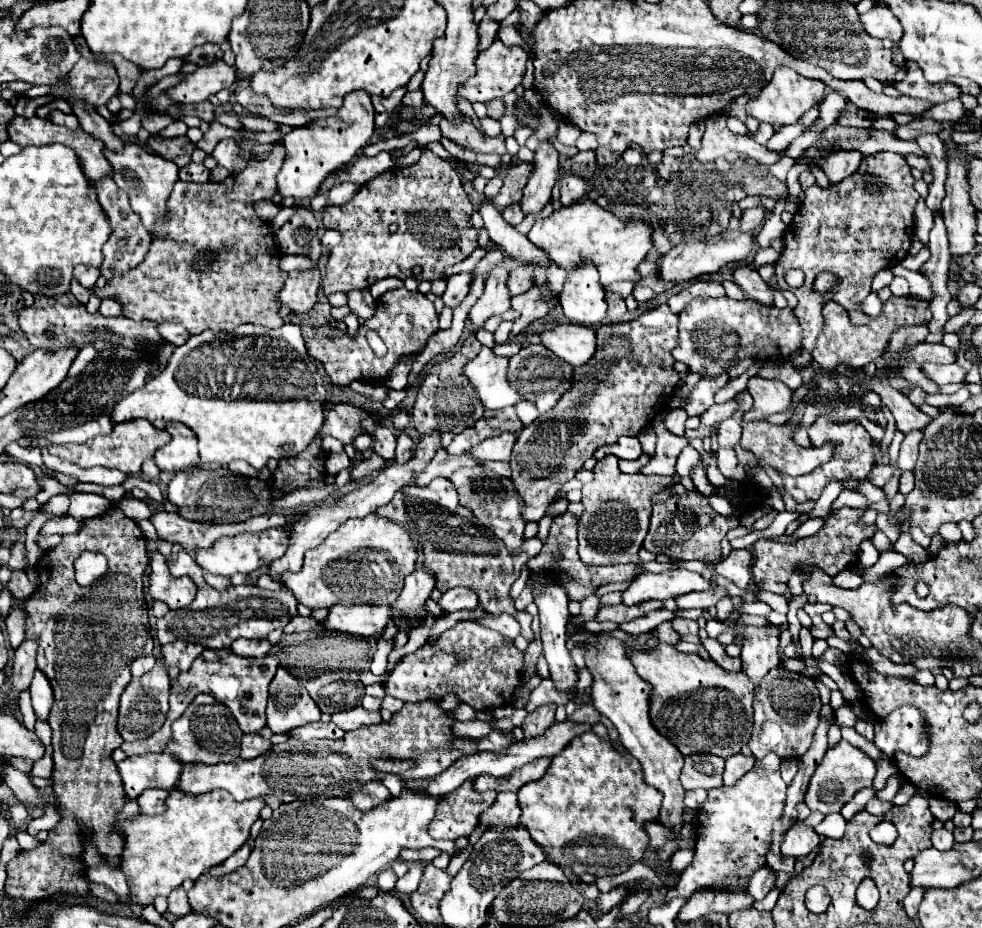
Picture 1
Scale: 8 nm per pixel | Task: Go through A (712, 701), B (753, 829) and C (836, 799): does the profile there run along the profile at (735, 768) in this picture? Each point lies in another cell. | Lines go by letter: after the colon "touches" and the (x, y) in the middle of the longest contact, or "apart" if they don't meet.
A: touches (732, 754)
B: touches (742, 775)
C: apart

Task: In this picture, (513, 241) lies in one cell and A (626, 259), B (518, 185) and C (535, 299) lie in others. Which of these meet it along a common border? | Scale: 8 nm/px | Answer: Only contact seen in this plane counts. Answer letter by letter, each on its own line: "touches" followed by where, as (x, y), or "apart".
A: touches (539, 248)
B: touches (493, 204)
C: touches (542, 292)

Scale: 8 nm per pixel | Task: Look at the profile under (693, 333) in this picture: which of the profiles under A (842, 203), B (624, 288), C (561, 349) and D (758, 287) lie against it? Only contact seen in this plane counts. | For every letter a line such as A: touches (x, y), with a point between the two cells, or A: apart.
A: touches (800, 327)
B: apart
C: apart
D: touches (759, 302)

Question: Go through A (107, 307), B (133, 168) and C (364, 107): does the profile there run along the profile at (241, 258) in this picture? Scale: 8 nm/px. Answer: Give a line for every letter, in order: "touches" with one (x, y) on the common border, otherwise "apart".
A: touches (115, 301)
B: touches (167, 206)
C: touches (281, 165)

